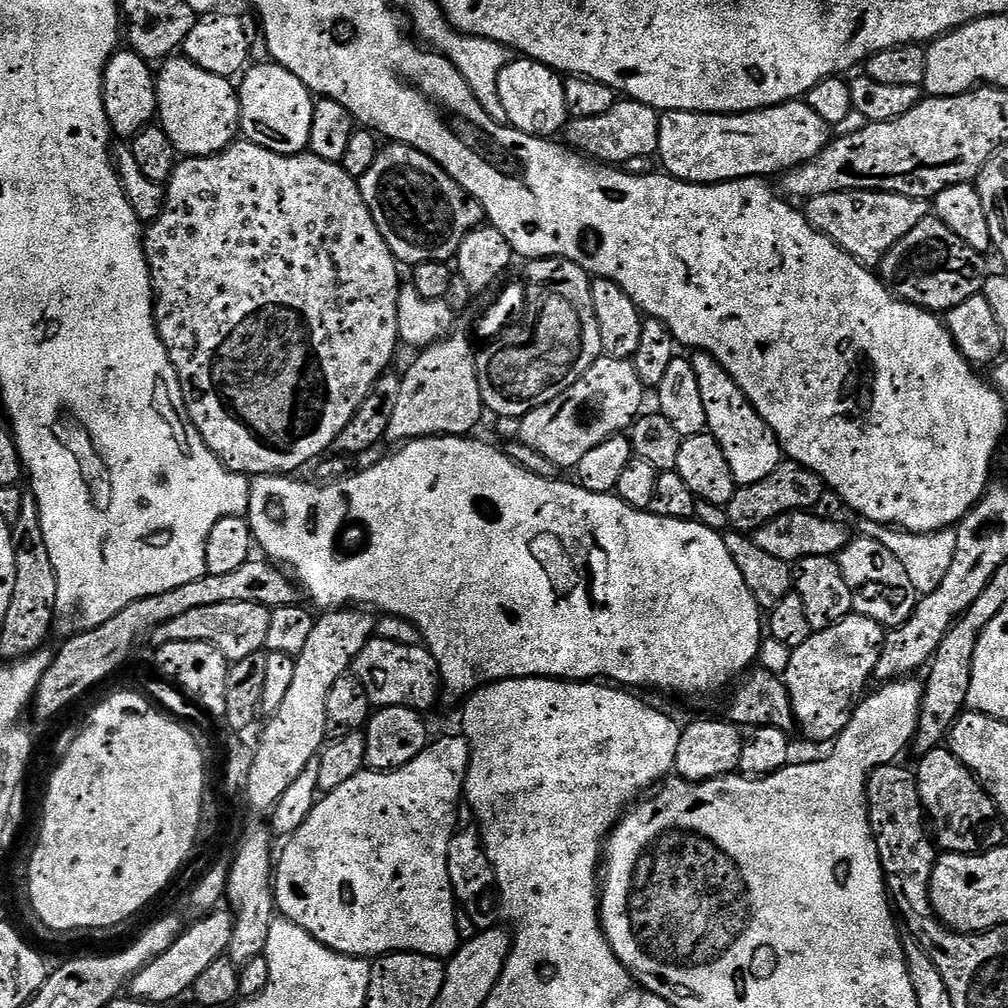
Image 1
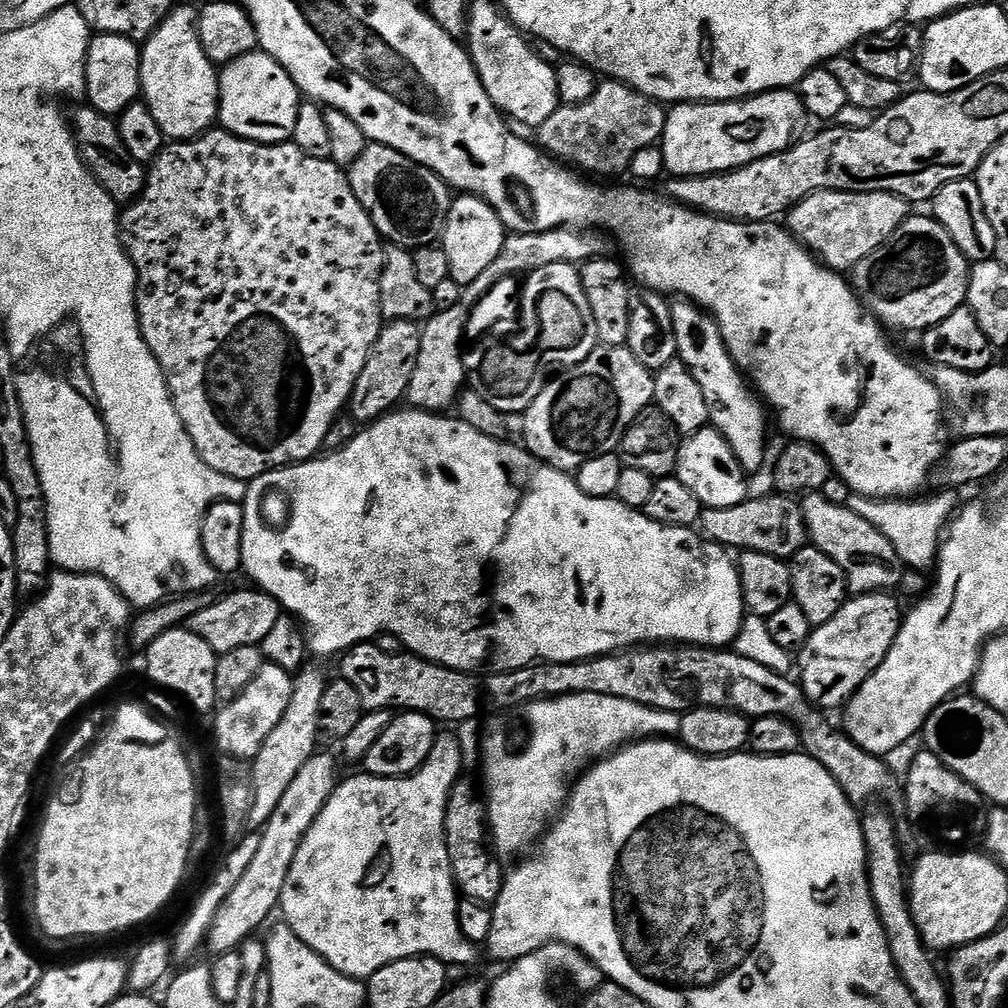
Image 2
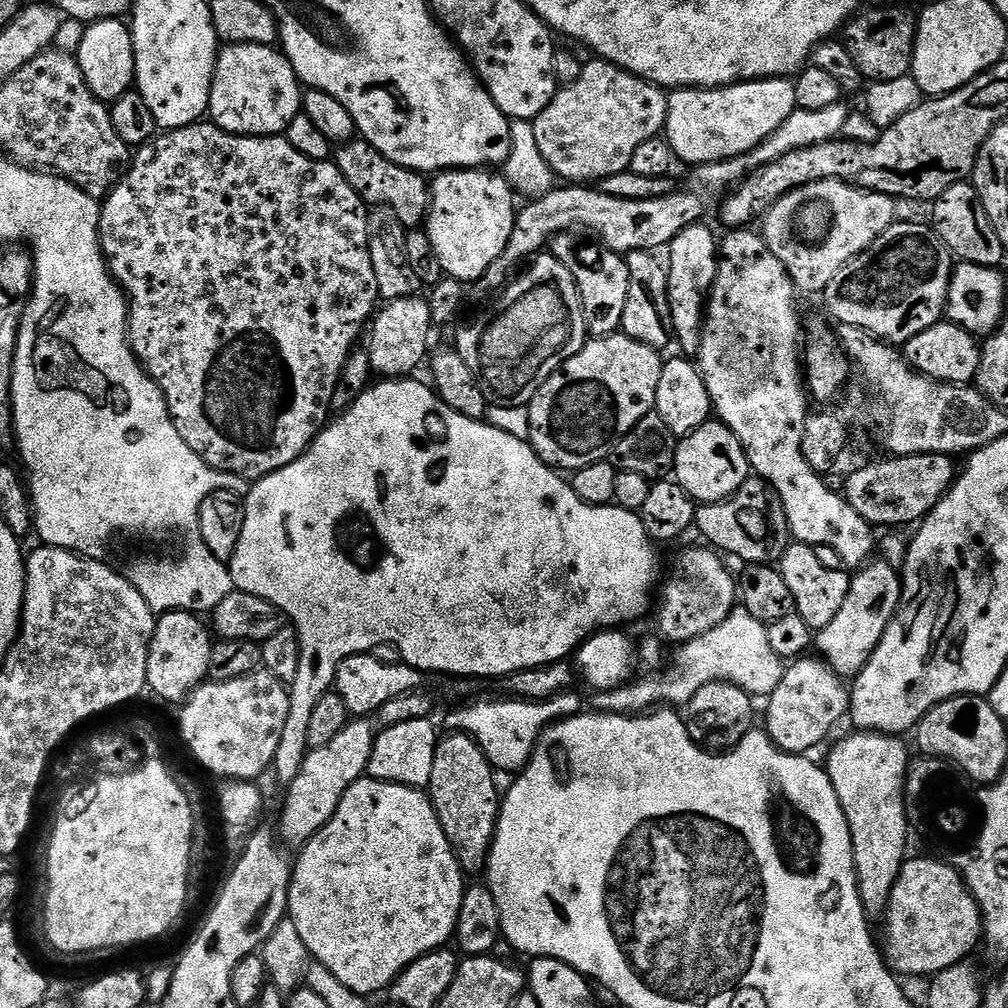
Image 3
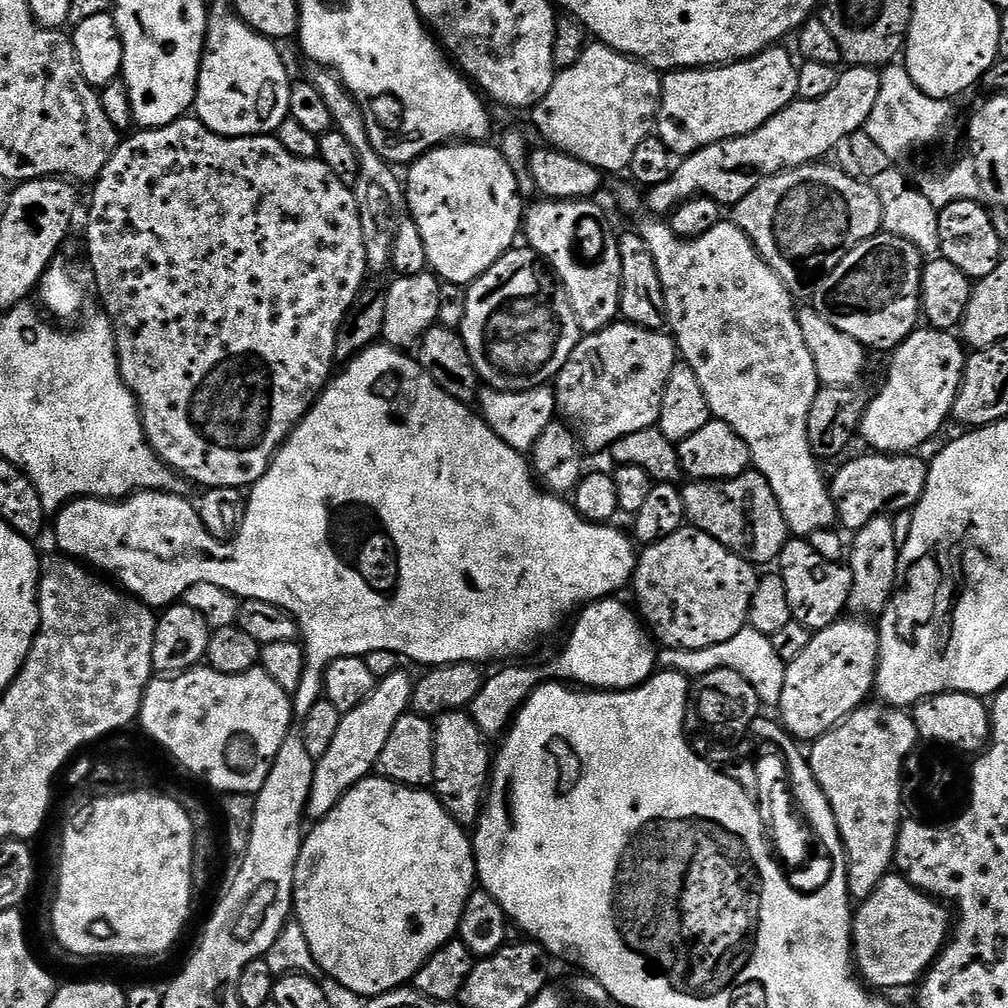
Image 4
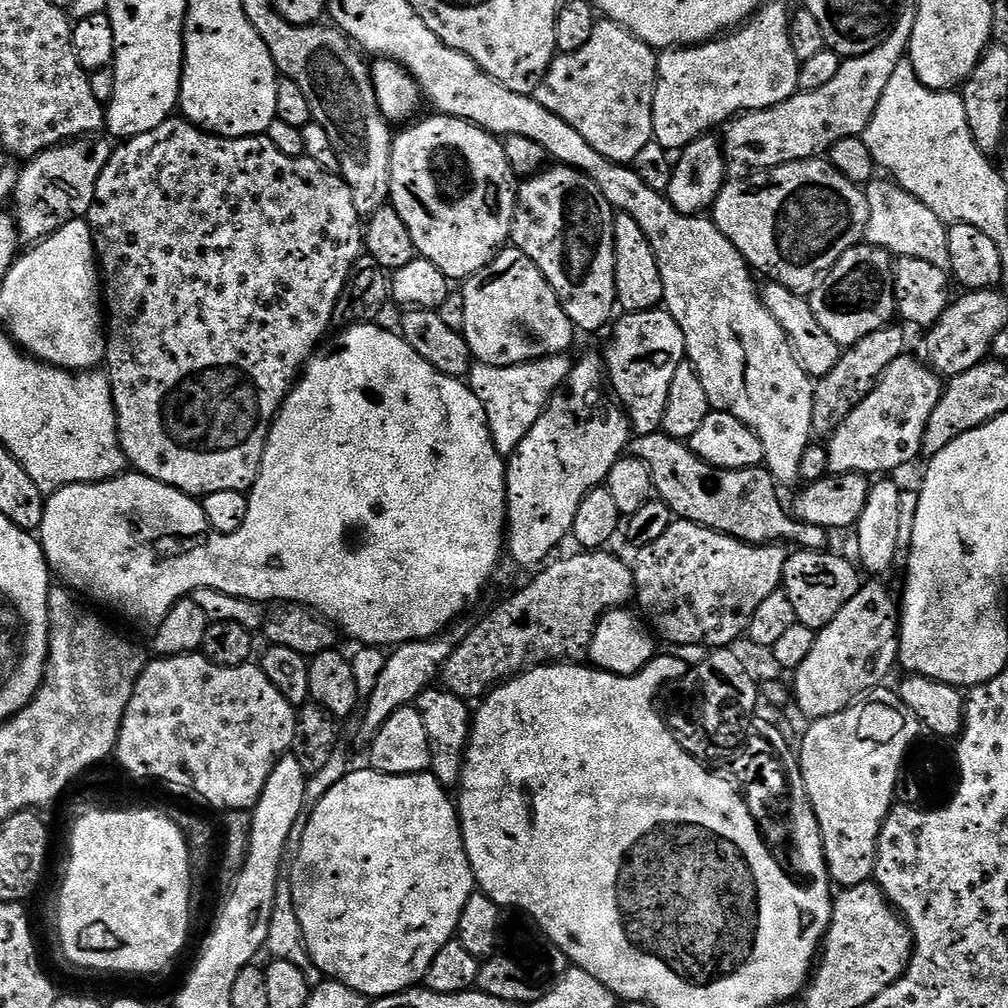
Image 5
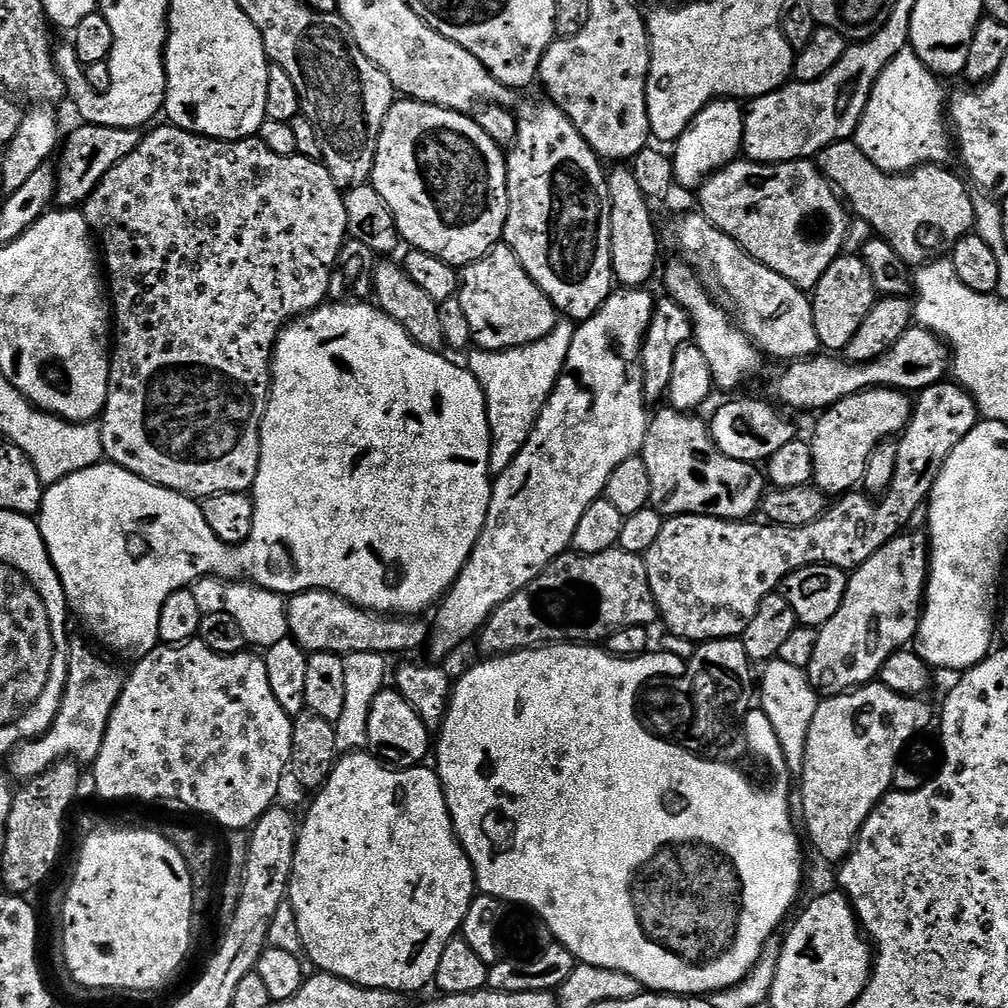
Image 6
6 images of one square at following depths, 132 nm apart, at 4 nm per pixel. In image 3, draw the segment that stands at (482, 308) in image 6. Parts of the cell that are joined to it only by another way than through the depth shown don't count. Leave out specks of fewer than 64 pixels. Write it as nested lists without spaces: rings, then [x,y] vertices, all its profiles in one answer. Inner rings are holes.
[[[551,254],[535,257],[501,292],[469,328],[457,334],[454,347],[474,370],[489,405],[527,408],[540,387],[589,339],[582,298],[570,270]]]

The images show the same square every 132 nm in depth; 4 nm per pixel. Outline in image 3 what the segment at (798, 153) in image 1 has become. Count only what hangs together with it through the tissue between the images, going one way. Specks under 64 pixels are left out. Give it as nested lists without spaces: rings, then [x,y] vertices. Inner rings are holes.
[[[777,78],[774,80],[747,80],[745,84],[731,84],[725,88],[678,88],[668,97],[668,122],[666,125],[666,138],[674,150],[677,161],[688,163],[688,166],[698,164],[710,164],[719,160],[729,160],[735,156],[744,156],[750,150],[754,150],[763,140],[770,138],[774,130],[778,130],[784,122],[790,118],[790,114],[797,111],[796,85],[791,79]]]

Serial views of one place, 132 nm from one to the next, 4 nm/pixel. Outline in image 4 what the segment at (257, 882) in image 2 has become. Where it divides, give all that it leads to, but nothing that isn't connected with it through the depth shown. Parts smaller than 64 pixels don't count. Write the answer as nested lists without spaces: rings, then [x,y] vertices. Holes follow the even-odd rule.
[[[403,670],[394,671],[388,676],[379,677],[375,690],[354,710],[344,713],[337,735],[330,742],[326,754],[316,763],[306,809],[313,821],[323,820],[328,816],[345,793],[375,769],[377,758],[386,746],[386,738],[390,738],[390,730],[394,730],[394,722],[398,722],[398,718],[409,711],[413,687],[413,677],[408,677]]]

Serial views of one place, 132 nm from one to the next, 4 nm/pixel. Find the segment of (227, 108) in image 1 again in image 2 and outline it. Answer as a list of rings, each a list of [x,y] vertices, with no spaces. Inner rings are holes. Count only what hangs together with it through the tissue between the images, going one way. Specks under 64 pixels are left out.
[[[173,7],[159,21],[152,35],[143,41],[140,54],[140,91],[143,103],[148,105],[150,114],[158,122],[165,137],[169,141],[194,140],[203,136],[217,123],[220,114],[220,77],[217,65],[206,58],[206,50],[202,50],[198,16],[188,8]]]

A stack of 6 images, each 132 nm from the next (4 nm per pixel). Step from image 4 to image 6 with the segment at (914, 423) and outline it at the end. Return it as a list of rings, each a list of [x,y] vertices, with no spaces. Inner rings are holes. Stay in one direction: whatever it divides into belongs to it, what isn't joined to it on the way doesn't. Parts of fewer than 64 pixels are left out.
[[[868,388],[865,392],[842,398],[823,413],[810,435],[812,445],[812,484],[832,498],[855,489],[866,474],[870,454],[882,443],[899,437],[912,417],[913,401],[895,388]]]

